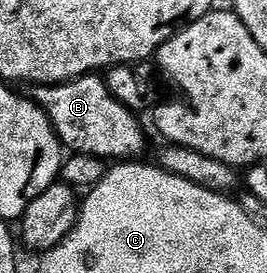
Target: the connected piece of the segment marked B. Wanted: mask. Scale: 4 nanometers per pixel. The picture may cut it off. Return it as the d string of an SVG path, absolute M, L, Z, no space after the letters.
M97 76L74 78L71 82L63 82L60 86L37 86L31 97L38 106L45 109L55 132L61 138L62 147L79 154L93 154L96 158L106 160L133 160L145 150L145 130L136 113L127 109L119 99L110 92L108 85Z

